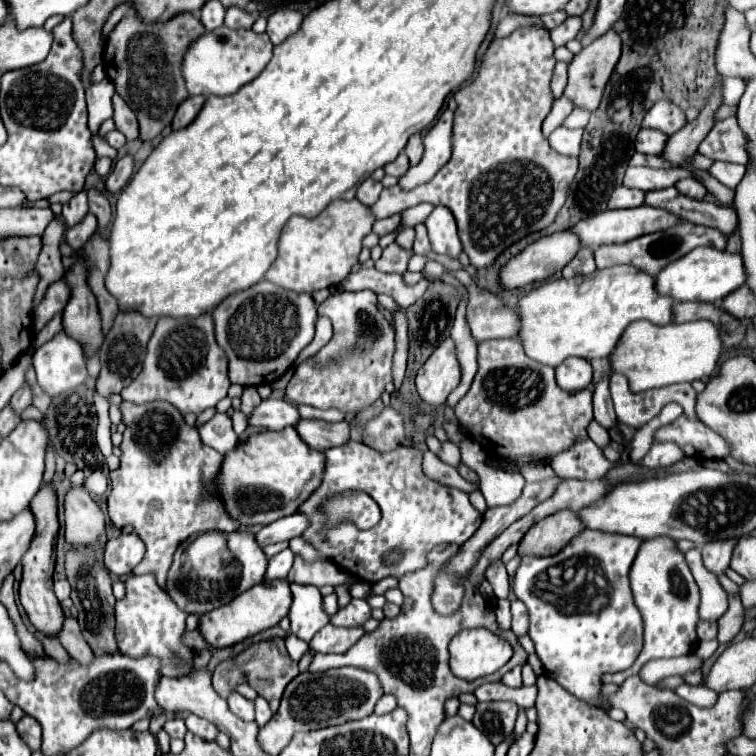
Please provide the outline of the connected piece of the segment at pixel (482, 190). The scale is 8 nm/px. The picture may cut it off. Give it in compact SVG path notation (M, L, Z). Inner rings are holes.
M524 26L506 38L492 40L482 56L478 76L454 94L458 108L454 114L454 152L450 162L444 164L430 182L420 184L414 190L404 190L400 186L384 188L380 200L370 206L374 218L400 214L420 202L446 206L458 222L462 248L468 254L470 264L476 268L492 266L496 258L514 242L532 234L534 230L548 228L564 206L568 188L578 172L578 160L558 154L542 136L542 120L554 102L548 88L556 64L552 52L554 44L550 40L550 32L540 26Z

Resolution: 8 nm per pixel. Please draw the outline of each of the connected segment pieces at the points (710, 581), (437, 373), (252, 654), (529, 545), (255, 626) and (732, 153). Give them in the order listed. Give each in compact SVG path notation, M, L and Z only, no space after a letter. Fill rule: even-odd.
M698 548L686 552L686 562L698 582L700 590L700 618L718 620L728 608L728 596L716 576L710 576L702 566L702 556Z
M444 340L432 356L426 360L426 364L416 374L416 388L426 404L440 406L446 402L448 394L460 384L462 368L456 358L456 346L454 340Z
M270 638L270 640L264 640L264 642L258 642L258 644L252 644L250 648L246 648L244 652L240 652L238 656L232 656L228 660L224 660L222 664L216 666L214 670L214 680L212 680L212 686L214 690L226 698L236 684L240 682L246 682L250 684L262 698L268 700L270 704L270 710L276 714L278 712L278 704L280 704L280 696L286 688L286 684L300 672L304 672L312 660L312 652L306 652L302 656L302 660L296 664L292 662L292 658L288 656L286 652L286 646L284 646L284 638Z
M560 510L540 522L520 540L520 556L554 556L558 554L574 536L584 532L586 526L574 510Z
M266 580L260 582L256 586L252 586L250 590L242 592L240 596L236 596L230 604L220 606L212 612L202 614L200 620L200 630L204 634L204 638L214 646L214 648L226 648L232 646L248 636L254 636L266 628L276 626L290 610L292 604L292 596L290 596L290 580Z
M734 116L718 122L702 140L698 152L712 160L732 164L746 164L749 160L746 137L742 136Z

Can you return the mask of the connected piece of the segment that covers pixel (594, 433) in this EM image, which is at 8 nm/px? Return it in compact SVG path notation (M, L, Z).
M592 420L592 422L588 424L588 436L590 436L600 448L604 448L604 446L610 442L610 434L608 434L608 430L602 428L600 424L596 424L596 420Z

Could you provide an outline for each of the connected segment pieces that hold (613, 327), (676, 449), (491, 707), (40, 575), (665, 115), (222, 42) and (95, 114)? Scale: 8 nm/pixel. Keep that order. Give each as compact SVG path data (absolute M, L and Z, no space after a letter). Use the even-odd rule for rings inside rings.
M620 264L604 270L596 270L588 276L572 280L560 278L544 282L530 294L520 298L520 342L526 354L542 364L558 366L570 356L586 360L608 358L628 324L636 320L650 320L652 324L670 324L674 300L656 292L656 278L640 272L638 268Z
M654 440L648 454L638 462L638 466L644 468L658 468L658 466L672 466L674 462L678 462L680 458L684 458L684 452L680 446L672 444L672 442L660 442Z
M478 702L472 724L484 730L488 740L498 746L514 732L518 706L514 702Z
M44 484L40 492L34 496L30 504L30 512L36 518L36 530L30 548L22 556L22 582L20 582L20 602L28 614L28 620L34 624L38 632L44 636L58 636L62 622L64 622L64 610L58 602L58 598L52 592L52 574L54 574L54 540L58 534L58 500L56 490L52 484Z
M658 100L644 116L642 120L642 128L650 128L650 130L660 130L666 136L672 136L674 132L678 132L682 126L686 124L684 112L672 104L670 100Z
M216 28L212 32L204 32L196 38L182 58L182 76L188 88L188 94L202 96L228 96L238 92L244 84L254 80L262 68L272 58L272 42L266 34L256 34L254 30L232 30L232 28Z
M106 78L102 82L90 84L86 88L86 102L88 102L88 126L92 132L98 132L98 126L112 118L112 96L114 84Z

